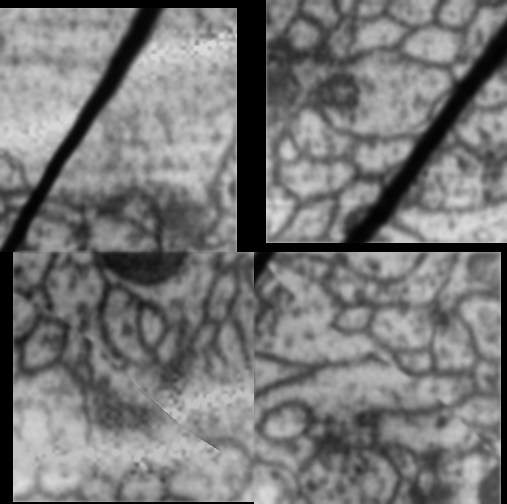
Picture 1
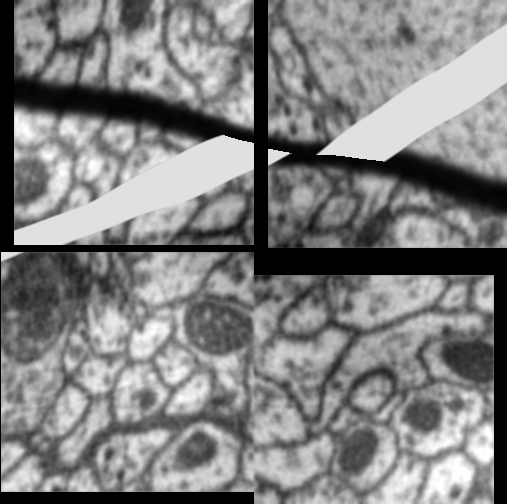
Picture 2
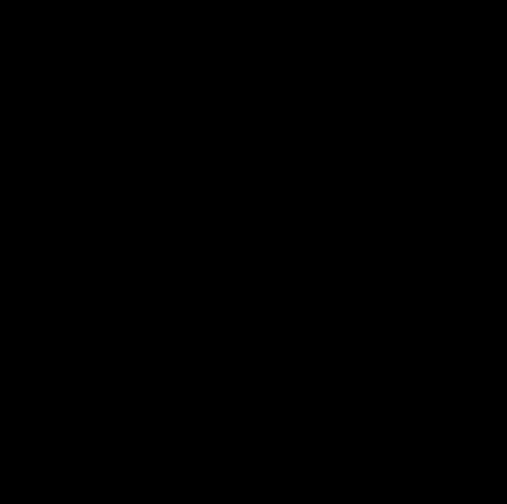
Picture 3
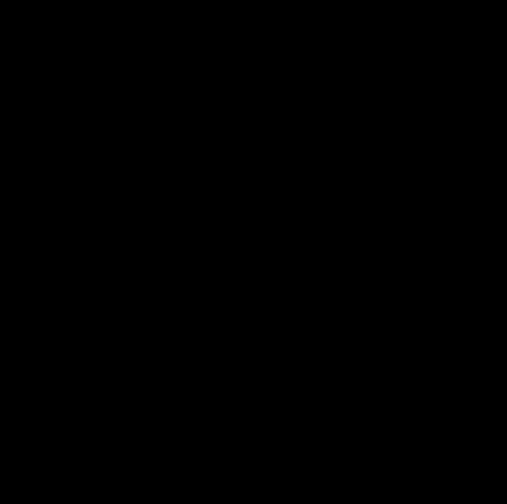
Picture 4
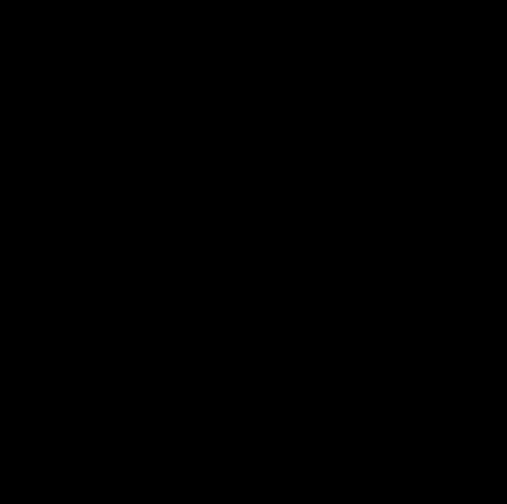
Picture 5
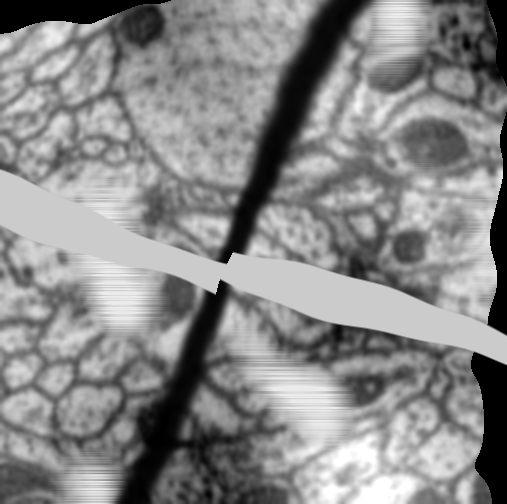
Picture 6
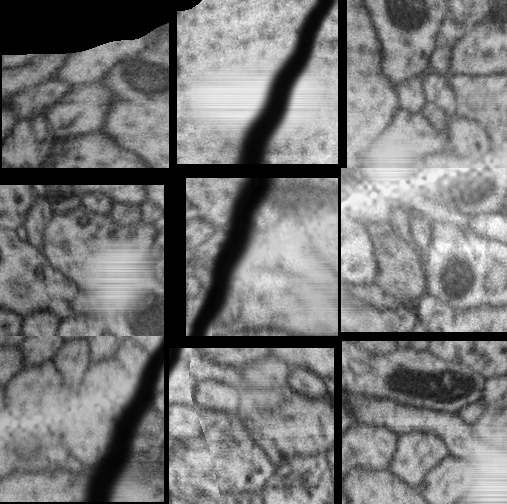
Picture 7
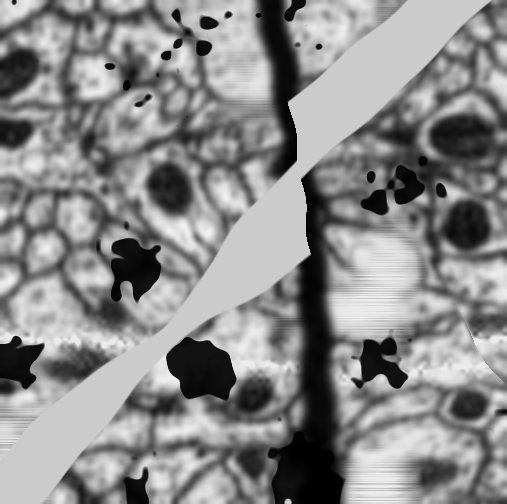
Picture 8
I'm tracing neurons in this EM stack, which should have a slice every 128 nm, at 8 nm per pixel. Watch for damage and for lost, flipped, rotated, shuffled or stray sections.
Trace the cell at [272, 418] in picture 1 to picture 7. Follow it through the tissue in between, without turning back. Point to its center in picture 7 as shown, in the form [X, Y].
[215, 445]

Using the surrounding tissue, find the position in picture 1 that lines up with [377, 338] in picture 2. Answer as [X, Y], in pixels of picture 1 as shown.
[291, 380]

